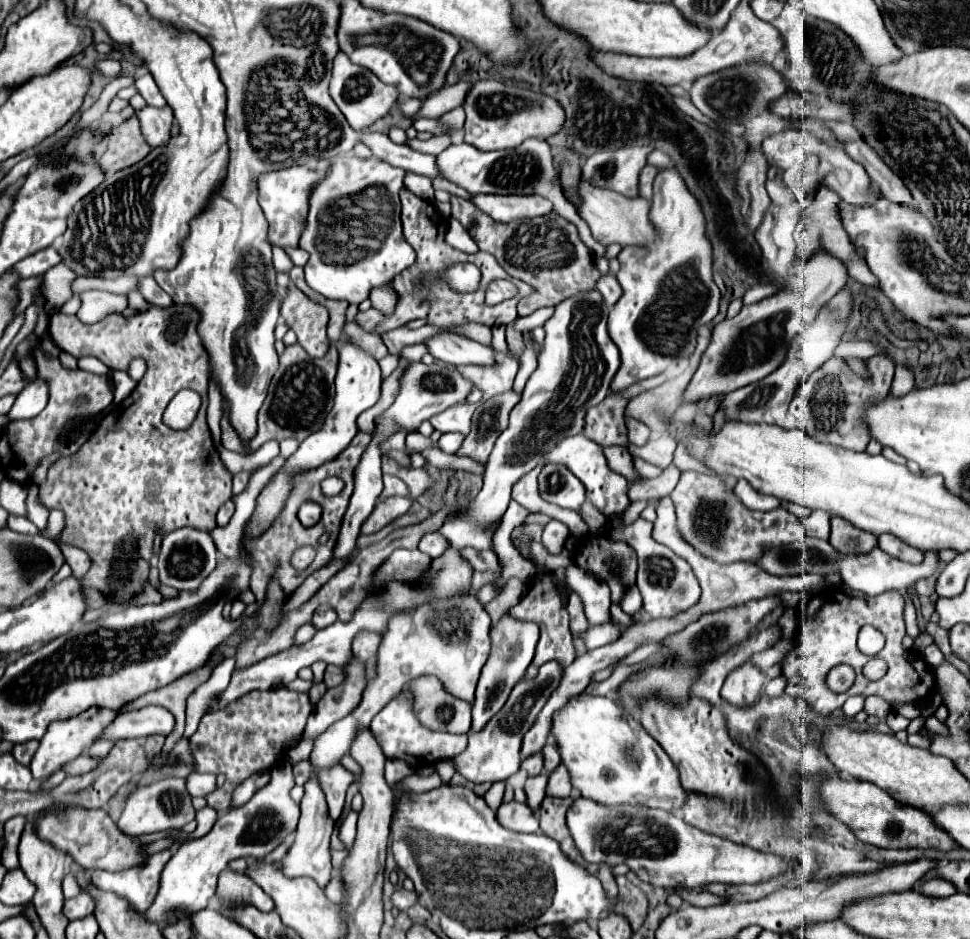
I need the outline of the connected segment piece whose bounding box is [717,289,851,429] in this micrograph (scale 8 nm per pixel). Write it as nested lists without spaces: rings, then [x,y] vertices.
[[[841,289],[841,293],[837,293],[829,305],[817,315],[817,319],[813,321],[813,325],[809,325],[799,337],[795,337],[785,363],[781,365],[781,369],[777,369],[775,373],[771,373],[769,377],[761,379],[759,383],[741,387],[737,391],[727,393],[721,401],[719,401],[719,411],[725,413],[725,421],[741,421],[741,423],[765,423],[765,425],[777,425],[783,429],[793,429],[797,427],[797,421],[793,421],[793,417],[787,413],[787,405],[791,403],[797,387],[817,369],[821,367],[827,359],[831,359],[833,349],[839,343],[841,337],[841,329],[845,329],[845,319],[851,311],[851,295],[847,289]]]

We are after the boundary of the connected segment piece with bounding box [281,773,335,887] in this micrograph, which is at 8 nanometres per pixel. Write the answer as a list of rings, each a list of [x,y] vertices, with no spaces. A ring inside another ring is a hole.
[[[313,773],[309,777],[309,781],[303,787],[293,787],[291,789],[291,799],[295,803],[301,801],[301,817],[299,817],[299,825],[297,825],[297,835],[293,845],[289,847],[287,855],[281,859],[281,871],[287,877],[310,877],[317,881],[317,885],[325,887],[331,879],[331,855],[329,855],[329,839],[333,833],[333,825],[335,821],[329,817],[327,811],[327,801],[325,801],[325,793],[319,785],[317,775]],[[303,787],[305,787],[305,795],[303,795]]]

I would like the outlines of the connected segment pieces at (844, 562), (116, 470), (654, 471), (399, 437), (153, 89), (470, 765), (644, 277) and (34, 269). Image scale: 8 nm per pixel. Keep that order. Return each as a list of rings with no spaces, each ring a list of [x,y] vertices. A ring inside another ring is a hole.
[[[805,537],[805,541],[793,541],[787,545],[775,545],[775,547],[765,547],[763,555],[755,561],[757,567],[771,575],[801,575],[801,573],[817,573],[817,575],[833,575],[839,573],[842,579],[844,590],[863,591],[867,595],[879,595],[891,589],[905,591],[909,585],[913,585],[917,579],[933,575],[937,567],[937,553],[925,553],[925,561],[921,565],[909,565],[903,563],[879,547],[875,547],[869,553],[843,553],[835,549],[827,539],[819,537]]]
[[[177,303],[177,305],[171,305],[171,307],[165,307],[165,309],[163,309],[163,307],[149,307],[147,311],[141,311],[141,313],[131,315],[131,317],[117,315],[117,313],[115,313],[115,315],[109,315],[109,317],[105,317],[103,321],[93,323],[93,325],[85,325],[85,323],[81,323],[81,321],[77,319],[77,315],[65,315],[65,313],[61,313],[61,311],[59,311],[59,313],[53,313],[53,317],[51,317],[49,333],[53,333],[53,341],[57,343],[59,349],[71,353],[71,355],[77,357],[77,359],[79,359],[79,357],[91,355],[91,357],[101,359],[101,361],[113,371],[127,371],[127,369],[129,369],[129,363],[131,363],[133,359],[137,359],[137,357],[145,359],[145,363],[147,363],[147,373],[145,373],[143,379],[137,383],[135,391],[133,391],[127,399],[123,399],[119,405],[115,405],[115,407],[101,419],[101,427],[97,427],[97,429],[93,431],[93,435],[79,447],[77,453],[73,453],[73,455],[69,455],[69,457],[61,457],[61,459],[57,459],[57,461],[49,467],[47,481],[45,481],[45,483],[41,485],[41,489],[39,489],[41,503],[43,503],[47,509],[61,509],[61,511],[65,513],[65,529],[63,529],[63,533],[61,533],[61,539],[67,541],[67,543],[71,543],[71,545],[75,545],[75,547],[79,547],[79,549],[83,549],[83,551],[91,557],[91,567],[89,567],[89,571],[79,579],[81,585],[83,585],[83,587],[93,587],[93,589],[101,591],[103,595],[105,595],[105,589],[127,589],[127,591],[123,591],[123,593],[109,593],[109,595],[105,595],[105,601],[107,601],[109,605],[131,605],[131,603],[133,603],[133,597],[143,589],[143,585],[145,585],[145,581],[147,581],[147,577],[149,577],[149,561],[151,561],[151,557],[153,557],[153,537],[155,537],[153,527],[157,527],[159,523],[171,523],[171,527],[175,527],[175,529],[193,525],[193,527],[197,527],[197,529],[213,531],[213,529],[217,527],[215,515],[217,515],[219,507],[231,497],[231,475],[229,475],[229,471],[223,467],[223,463],[221,463],[221,459],[219,459],[219,453],[214,447],[213,441],[211,441],[211,433],[209,433],[209,427],[207,427],[207,421],[205,421],[207,385],[209,385],[209,373],[211,373],[211,371],[209,371],[209,355],[207,355],[207,351],[205,351],[205,347],[203,347],[203,343],[201,343],[199,333],[197,333],[199,321],[201,321],[201,313],[199,313],[193,305],[179,305],[179,303]],[[181,389],[193,389],[193,391],[197,391],[197,393],[201,395],[203,401],[201,401],[201,409],[199,409],[195,421],[193,421],[187,429],[175,431],[175,429],[169,429],[169,427],[163,423],[161,417],[163,417],[165,407],[167,407],[169,401],[173,399],[173,395],[175,395],[177,391],[181,391]]]
[[[637,455],[633,457],[633,467],[635,467],[637,475],[639,475],[639,477],[643,477],[643,479],[653,479],[653,477],[661,475],[661,469],[659,469],[659,467],[655,467],[655,465],[647,463],[645,459],[641,459],[641,457],[637,457]]]
[[[399,431],[399,433],[391,435],[389,439],[385,439],[385,441],[381,443],[381,451],[383,451],[383,453],[387,453],[389,449],[397,449],[397,451],[409,453],[409,449],[407,449],[407,445],[405,445],[405,431]]]
[[[151,73],[143,75],[141,79],[137,79],[135,87],[137,87],[137,91],[143,95],[143,99],[149,105],[153,105],[153,107],[165,105],[165,99],[163,99],[163,95],[161,95],[161,91],[159,91],[159,87],[157,87],[157,83],[155,83],[155,79],[153,79]]]
[[[549,661],[539,669],[539,675],[533,681],[519,681],[513,687],[503,709],[489,721],[489,727],[485,727],[481,733],[469,733],[469,745],[465,753],[453,757],[455,771],[471,783],[495,783],[515,775],[521,767],[521,739],[531,729],[537,713],[543,709],[545,701],[549,699],[551,691],[559,685],[561,677],[563,669],[557,665],[557,661]]]
[[[661,167],[653,181],[653,205],[649,217],[653,223],[657,223],[659,229],[657,243],[647,249],[623,247],[623,251],[617,255],[621,263],[617,281],[623,289],[623,295],[617,301],[617,305],[611,309],[609,337],[621,351],[621,371],[617,371],[611,391],[627,389],[629,385],[641,379],[655,377],[663,373],[667,367],[675,365],[679,359],[689,357],[695,349],[699,319],[703,319],[705,325],[719,311],[721,295],[711,277],[711,249],[709,249],[709,239],[705,235],[705,219],[701,217],[701,209],[697,201],[693,199],[681,175],[673,167]]]
[[[47,247],[47,249],[39,251],[39,253],[33,253],[33,255],[21,259],[9,271],[19,275],[21,279],[29,279],[29,277],[41,277],[47,269],[51,269],[57,263],[61,263],[59,253],[53,247]]]

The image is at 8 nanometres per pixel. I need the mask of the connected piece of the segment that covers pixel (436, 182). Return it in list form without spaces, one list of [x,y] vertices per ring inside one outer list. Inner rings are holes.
[[[437,177],[437,179],[433,179],[433,187],[435,189],[445,189],[445,191],[449,191],[449,193],[455,193],[455,195],[459,195],[459,197],[469,197],[469,193],[465,191],[465,189],[461,189],[461,187],[457,187],[457,185],[453,185],[451,181],[447,181],[447,179],[441,179],[441,177]]]

